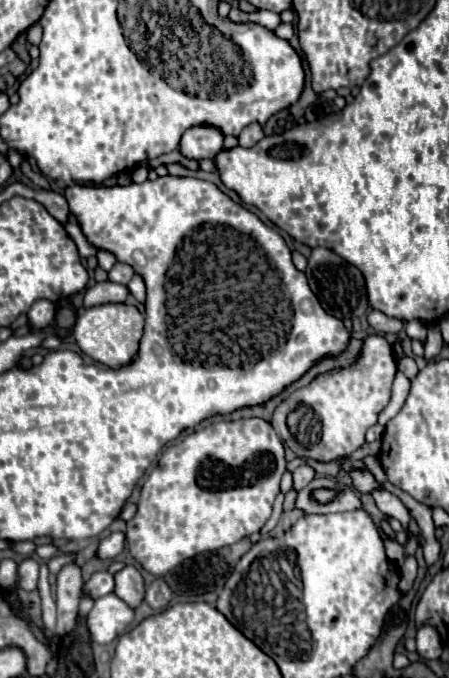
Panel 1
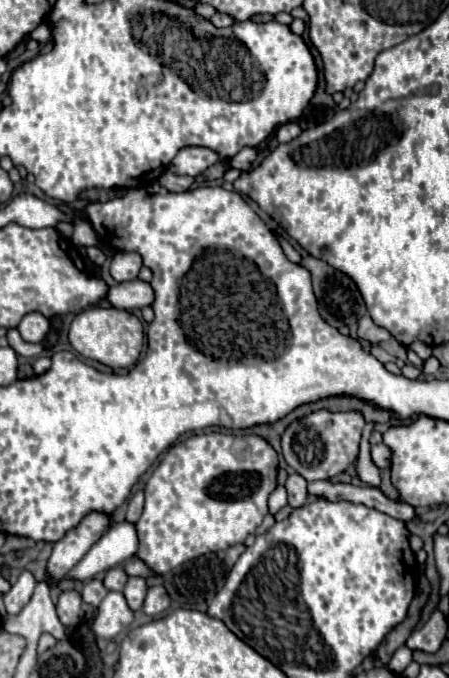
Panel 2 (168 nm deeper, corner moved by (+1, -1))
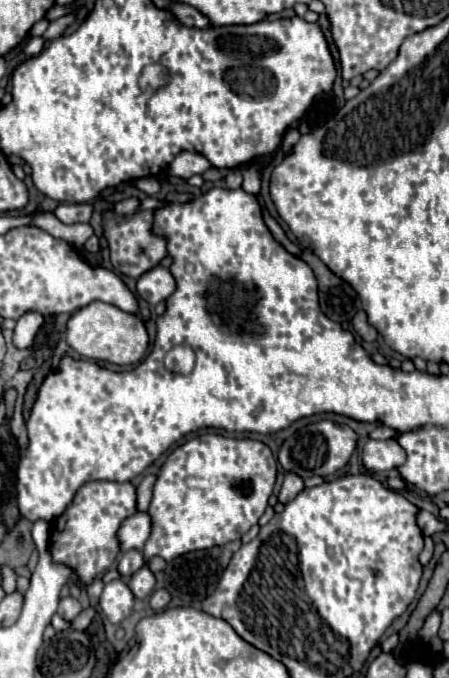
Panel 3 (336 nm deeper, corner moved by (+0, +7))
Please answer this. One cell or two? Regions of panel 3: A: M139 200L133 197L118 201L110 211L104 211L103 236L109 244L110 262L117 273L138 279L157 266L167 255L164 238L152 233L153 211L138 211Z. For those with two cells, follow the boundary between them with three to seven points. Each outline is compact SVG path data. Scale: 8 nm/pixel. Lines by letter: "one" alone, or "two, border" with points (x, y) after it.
A: one

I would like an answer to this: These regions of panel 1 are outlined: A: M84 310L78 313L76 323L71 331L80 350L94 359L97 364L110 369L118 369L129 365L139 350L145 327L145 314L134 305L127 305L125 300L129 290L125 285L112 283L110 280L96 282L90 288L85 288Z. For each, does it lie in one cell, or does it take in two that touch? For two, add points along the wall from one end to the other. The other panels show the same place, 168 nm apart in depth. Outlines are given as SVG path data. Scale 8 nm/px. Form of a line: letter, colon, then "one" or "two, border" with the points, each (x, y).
A: two, border (124, 303), (108, 302), (96, 304), (85, 309)

